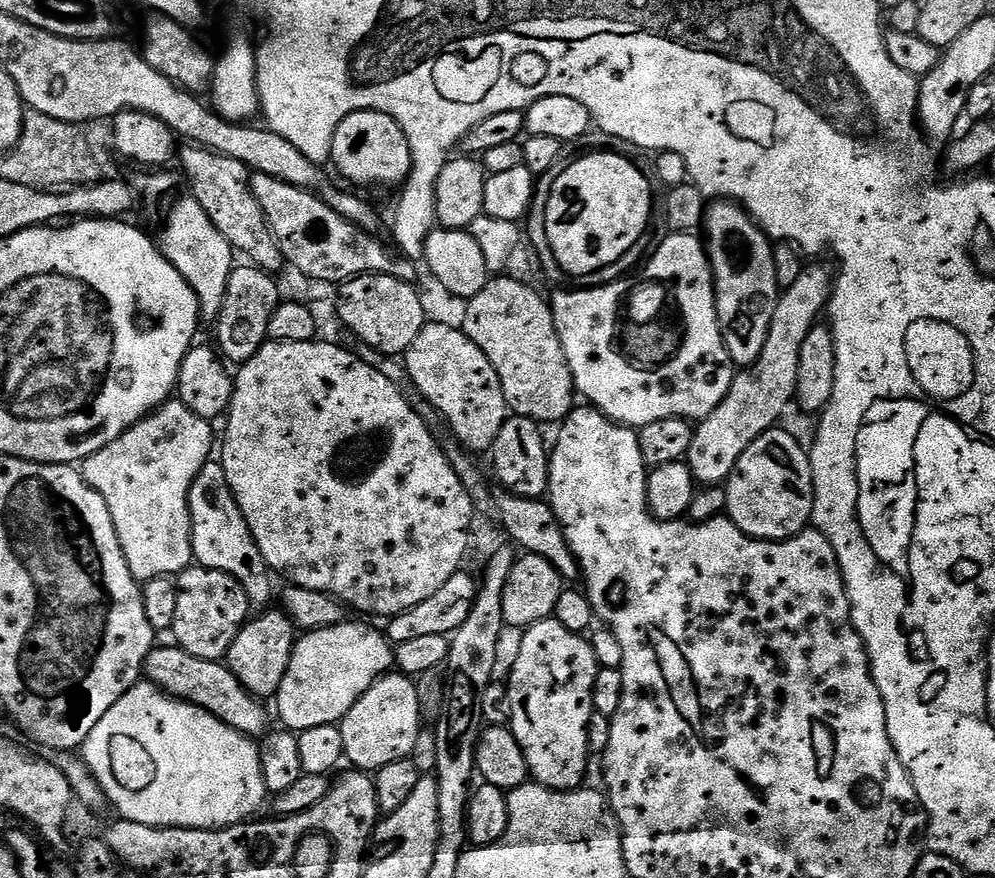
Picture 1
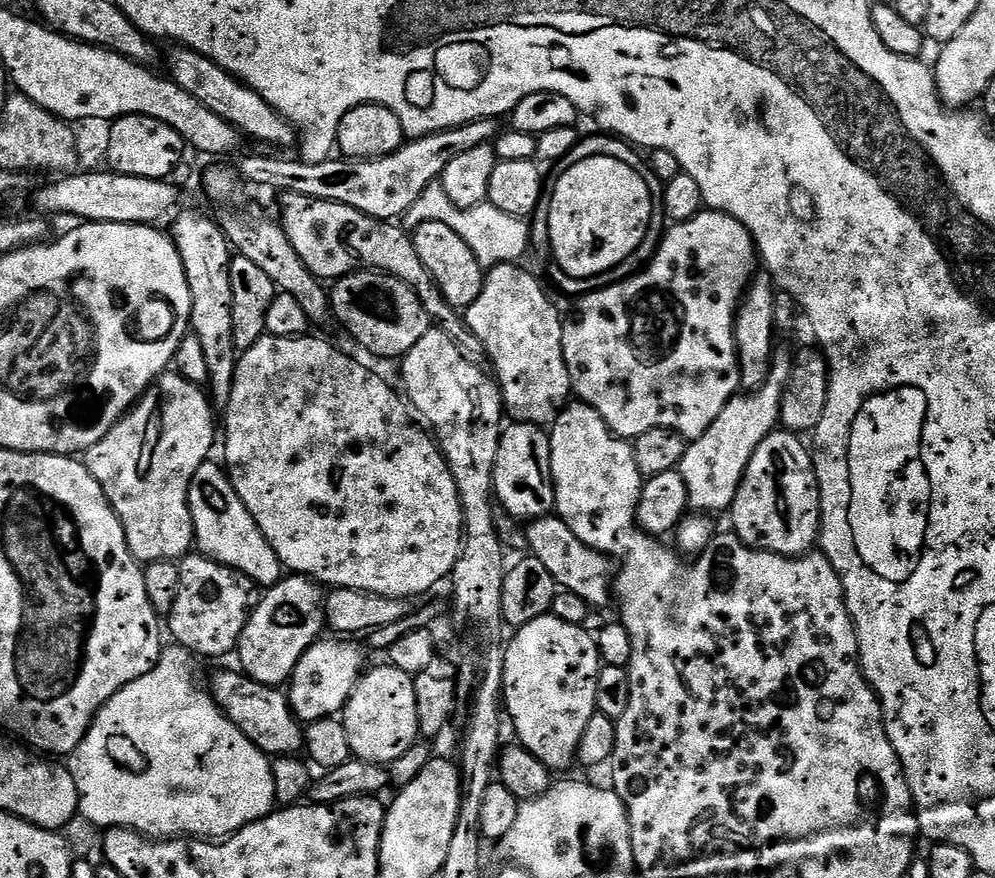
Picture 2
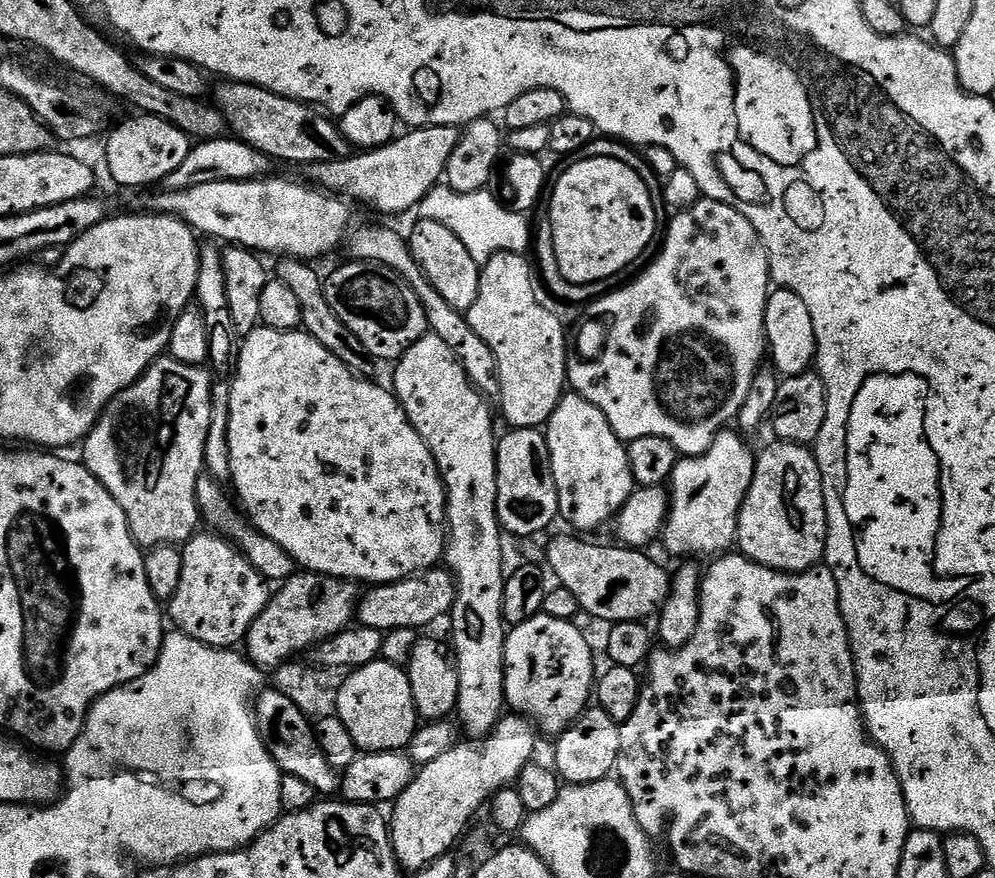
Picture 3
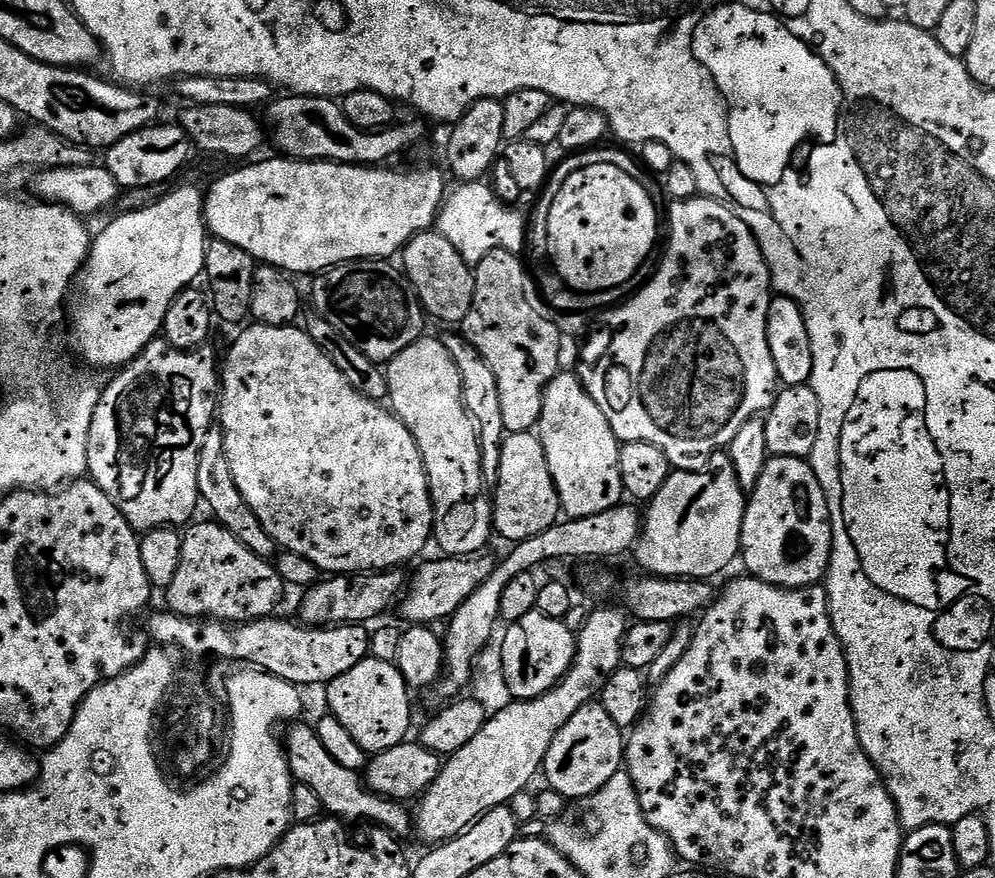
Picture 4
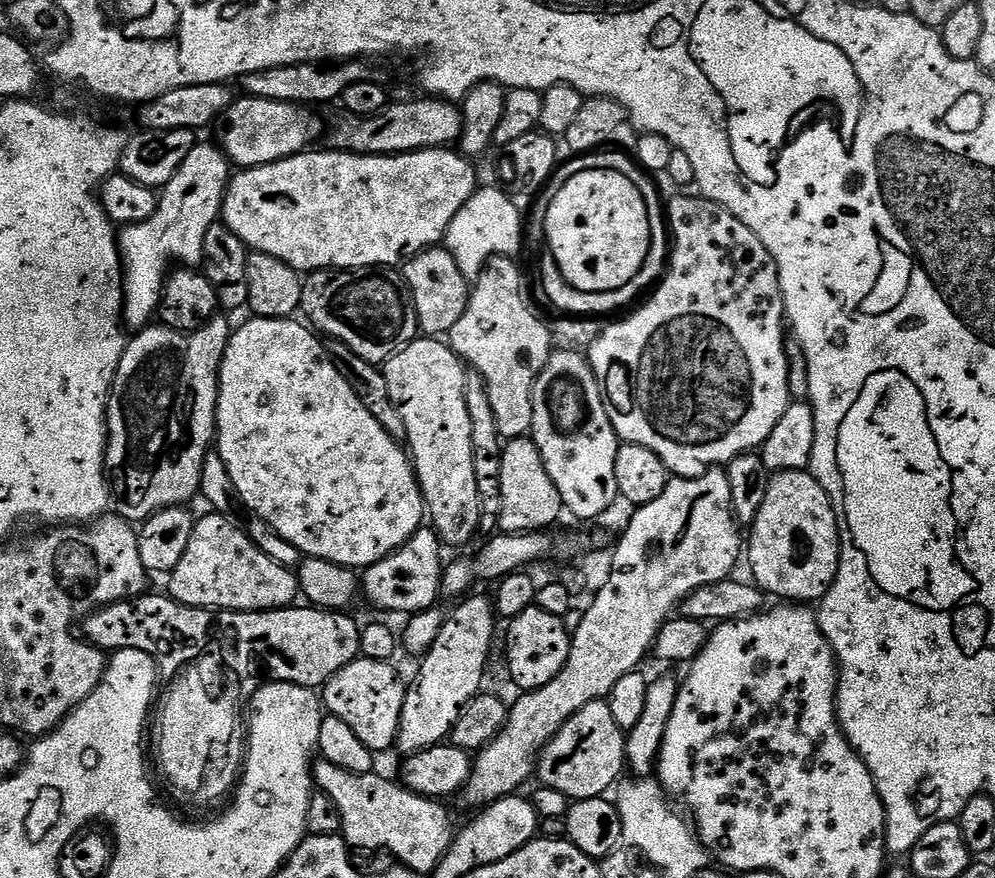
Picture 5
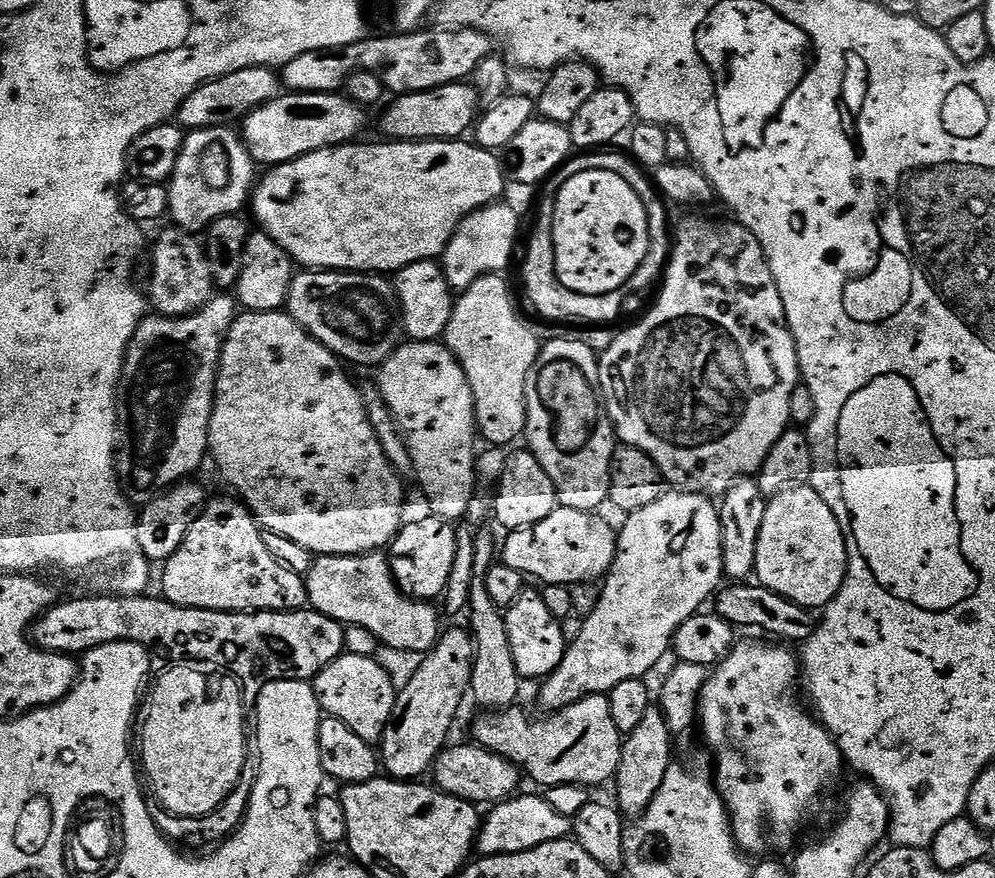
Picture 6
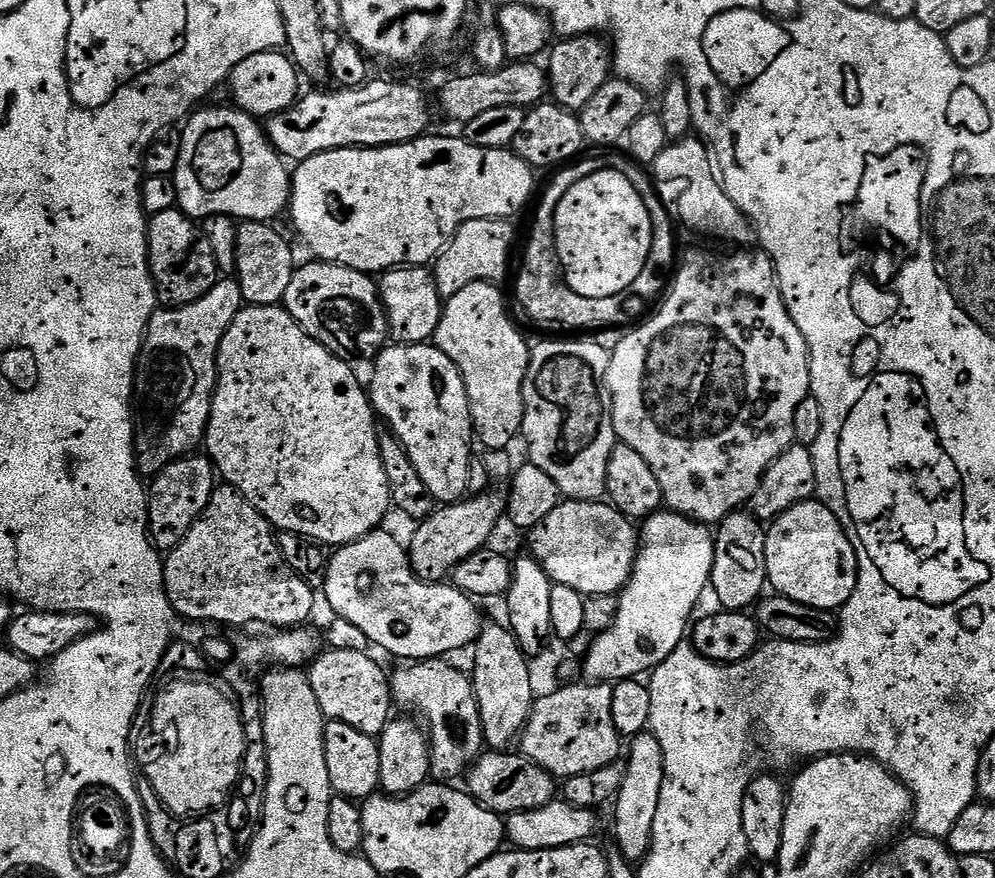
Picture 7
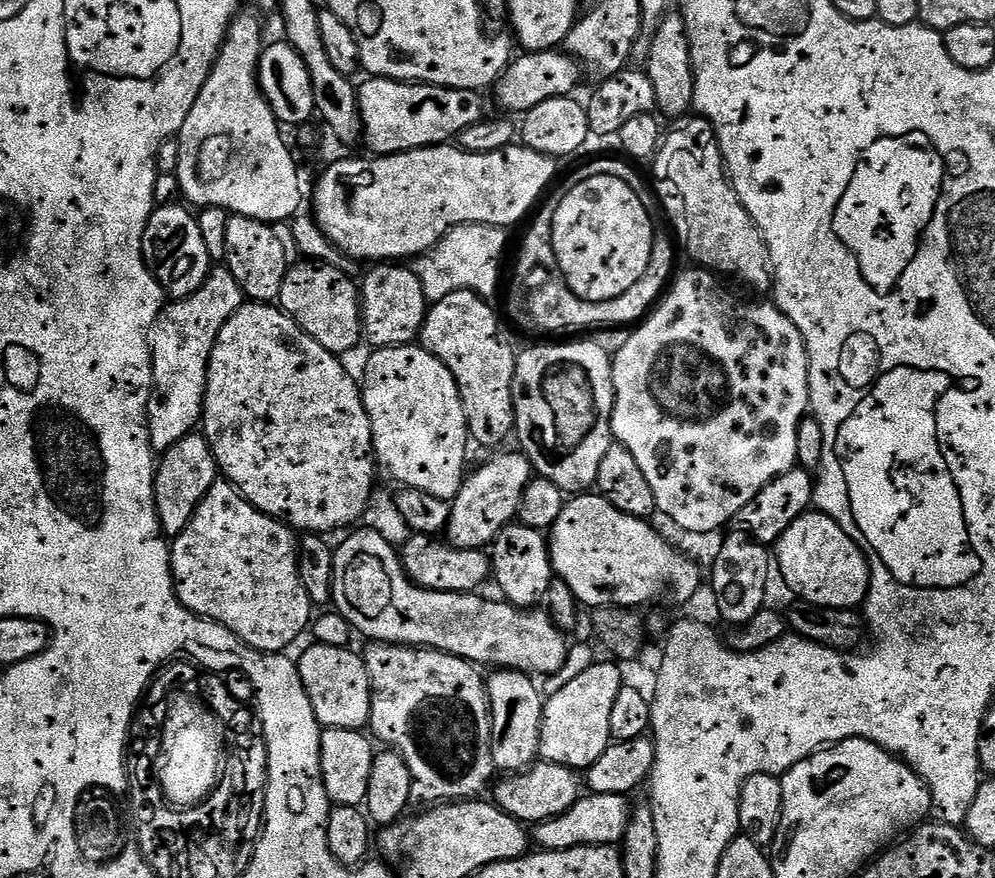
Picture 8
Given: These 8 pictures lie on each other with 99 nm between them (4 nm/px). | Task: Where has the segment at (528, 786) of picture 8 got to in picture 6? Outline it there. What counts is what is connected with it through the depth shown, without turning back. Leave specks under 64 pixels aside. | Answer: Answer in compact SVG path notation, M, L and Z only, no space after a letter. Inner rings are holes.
M475 742L456 744L445 747L444 751L436 758L434 773L436 772L435 787L440 791L450 794L454 798L469 800L477 806L495 806L502 800L517 795L516 788L522 781L521 769L512 761L498 755L491 748L482 748Z

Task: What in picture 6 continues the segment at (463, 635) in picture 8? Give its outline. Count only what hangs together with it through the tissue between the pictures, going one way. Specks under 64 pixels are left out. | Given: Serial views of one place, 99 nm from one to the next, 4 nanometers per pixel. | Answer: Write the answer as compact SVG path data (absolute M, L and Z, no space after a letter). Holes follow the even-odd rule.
M383 551L368 552L365 556L316 556L306 583L306 600L315 611L343 626L362 626L370 630L385 649L427 654L442 635L442 616L437 605L414 600L404 593L392 577L388 556Z

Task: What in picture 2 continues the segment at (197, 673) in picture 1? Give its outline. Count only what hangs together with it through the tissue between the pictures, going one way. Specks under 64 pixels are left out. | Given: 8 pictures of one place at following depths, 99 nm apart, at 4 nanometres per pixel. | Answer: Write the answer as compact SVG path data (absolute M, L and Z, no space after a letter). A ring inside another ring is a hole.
M235 671L213 674L210 695L216 705L230 718L230 722L234 722L234 726L238 726L238 730L242 730L246 738L250 738L250 742L254 742L254 746L264 751L265 756L297 755L304 747L304 728L292 711L287 695L280 688L254 682L243 671Z

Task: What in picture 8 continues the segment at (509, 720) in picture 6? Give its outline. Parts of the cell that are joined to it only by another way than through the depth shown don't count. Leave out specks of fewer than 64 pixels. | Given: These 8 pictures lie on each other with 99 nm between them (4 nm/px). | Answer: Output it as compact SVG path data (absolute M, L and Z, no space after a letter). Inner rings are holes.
M593 663L558 693L545 699L540 731L540 756L547 763L561 764L573 770L586 770L594 766L594 762L598 762L609 744L613 743L610 713L614 698L618 698L623 678L619 663L611 663Z

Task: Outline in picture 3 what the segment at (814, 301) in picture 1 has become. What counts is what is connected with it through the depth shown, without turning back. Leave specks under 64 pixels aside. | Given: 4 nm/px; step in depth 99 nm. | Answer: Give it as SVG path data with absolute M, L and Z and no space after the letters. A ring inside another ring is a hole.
M736 430L719 432L704 456L690 456L677 459L676 468L672 471L670 481L670 507L668 521L664 524L662 545L672 556L680 558L698 558L708 556L715 558L727 553L728 548L737 543L736 523L740 517L740 507L744 504L746 494L750 490L750 482L754 478L756 456L748 449L745 437Z

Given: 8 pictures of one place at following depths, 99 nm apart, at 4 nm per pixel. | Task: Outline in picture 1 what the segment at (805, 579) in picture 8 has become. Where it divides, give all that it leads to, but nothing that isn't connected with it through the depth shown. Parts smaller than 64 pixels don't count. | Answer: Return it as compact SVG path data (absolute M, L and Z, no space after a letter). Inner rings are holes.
M777 426L771 428L769 432L764 432L754 442L750 442L750 446L746 446L746 450L742 454L742 458L738 458L738 462L734 466L732 475L726 481L727 491L727 507L726 515L729 520L733 520L738 526L738 530L742 530L746 535L754 537L756 540L788 540L791 536L797 536L809 527L812 519L812 511L814 510L814 482L812 481L812 461L809 453L791 436L788 432L783 432L783 427Z

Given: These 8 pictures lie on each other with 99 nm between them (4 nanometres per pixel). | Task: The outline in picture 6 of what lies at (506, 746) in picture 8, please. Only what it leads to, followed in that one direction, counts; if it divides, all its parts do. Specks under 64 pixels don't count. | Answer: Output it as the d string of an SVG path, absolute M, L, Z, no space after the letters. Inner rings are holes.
M480 530L476 535L476 549L474 550L473 582L471 582L471 596L468 607L470 630L476 643L475 664L472 667L472 698L486 710L502 710L513 705L519 698L518 692L521 677L514 666L514 658L510 652L509 635L506 634L506 624L502 610L490 598L488 588L488 571L498 560L498 544L492 541L492 536L486 530Z

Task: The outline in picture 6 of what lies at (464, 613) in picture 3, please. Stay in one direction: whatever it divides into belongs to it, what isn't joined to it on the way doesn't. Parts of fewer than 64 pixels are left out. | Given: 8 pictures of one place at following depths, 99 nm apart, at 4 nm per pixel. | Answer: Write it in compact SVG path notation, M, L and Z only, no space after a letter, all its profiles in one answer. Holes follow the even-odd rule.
M404 342L379 365L378 372L380 393L382 398L386 398L386 406L390 406L396 423L404 433L404 441L408 443L410 458L414 462L415 479L420 480L420 488L432 507L429 508L431 515L453 522L463 521L469 515L472 491L476 488L476 456L472 453L472 447L478 441L476 407L463 366L443 343Z

